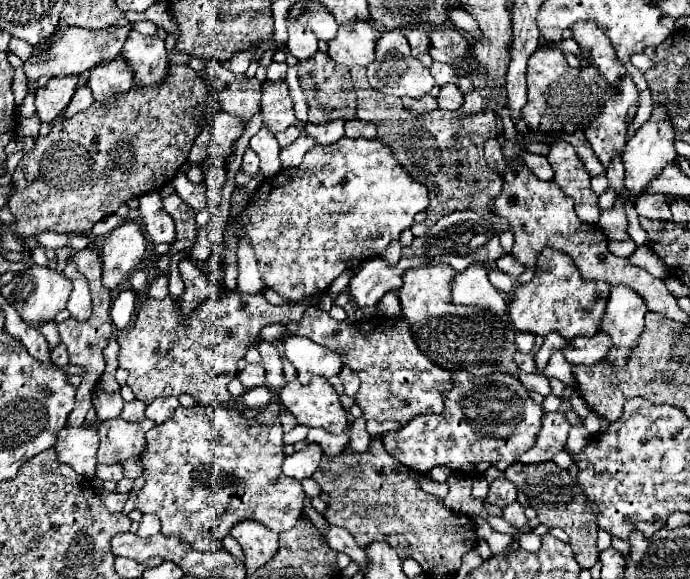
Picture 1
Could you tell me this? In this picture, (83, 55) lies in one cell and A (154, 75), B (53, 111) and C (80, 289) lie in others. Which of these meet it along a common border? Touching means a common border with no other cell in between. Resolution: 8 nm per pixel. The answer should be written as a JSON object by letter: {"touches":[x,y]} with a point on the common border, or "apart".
{"A":{"touches":[123,43]},"B":{"touches":[64,76]},"C":"apart"}

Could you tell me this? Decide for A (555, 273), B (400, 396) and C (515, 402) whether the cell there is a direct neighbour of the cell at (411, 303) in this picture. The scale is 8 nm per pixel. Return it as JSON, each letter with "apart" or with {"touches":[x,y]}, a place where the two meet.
{"A":{"touches":[511,322]},"B":{"touches":[421,350]},"C":{"touches":[485,374]}}

